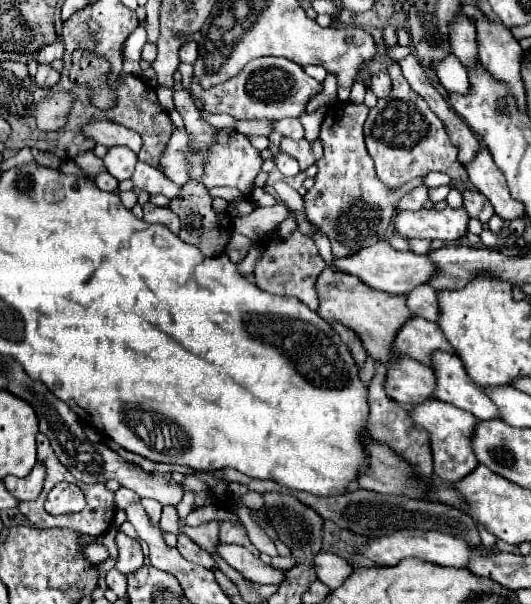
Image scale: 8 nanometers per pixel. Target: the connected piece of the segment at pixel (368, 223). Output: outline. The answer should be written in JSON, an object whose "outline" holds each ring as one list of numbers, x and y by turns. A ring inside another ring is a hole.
{"outline":[[338,101,328,107,320,131,320,141,324,145,324,155,316,163,320,171,316,175,314,187,304,195,308,221,320,227,320,231,330,239,334,259,350,257,350,253,356,253,384,239,384,233,396,211,396,203,414,187,424,185,424,179,412,179,400,189,388,189,376,177,374,161,366,151,362,135,366,115,366,105,354,105,350,101]]}

